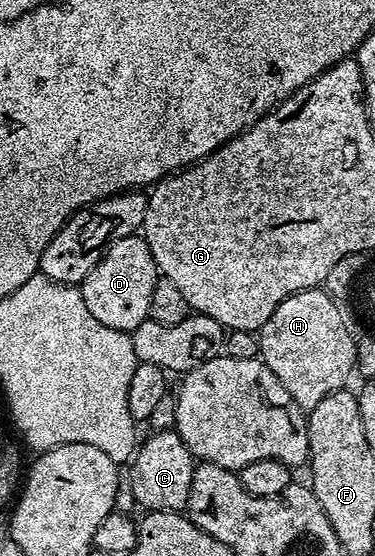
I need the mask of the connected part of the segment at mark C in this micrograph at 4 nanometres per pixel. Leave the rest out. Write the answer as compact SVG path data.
M175 430L152 432L149 440L139 445L131 461L132 496L149 512L178 512L187 509L190 478L196 464L194 457Z

